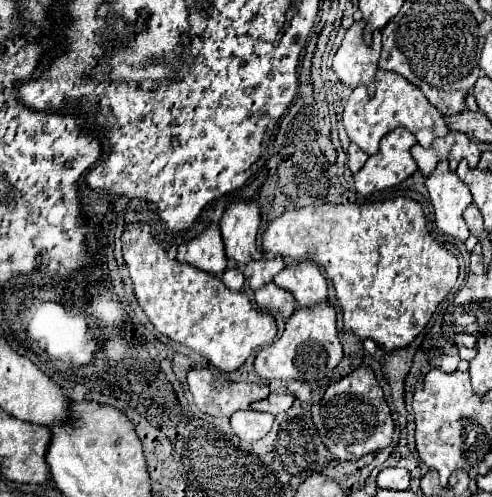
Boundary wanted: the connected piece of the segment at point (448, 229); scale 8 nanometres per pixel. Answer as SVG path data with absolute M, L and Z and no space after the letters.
M440 160L436 170L426 178L426 190L434 206L436 226L458 240L468 238L468 226L462 218L462 212L472 204L472 194L468 186L458 178L456 172L448 170L448 162Z

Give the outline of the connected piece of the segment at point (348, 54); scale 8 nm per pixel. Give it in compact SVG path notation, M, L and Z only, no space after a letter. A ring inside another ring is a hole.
M364 20L354 22L348 28L344 40L340 42L340 48L334 58L334 64L338 64L338 70L342 70L342 82L348 84L350 88L356 88L360 84L370 86L378 70L378 60L382 50L381 32L377 30L372 46L366 46L362 40L362 30L364 30Z

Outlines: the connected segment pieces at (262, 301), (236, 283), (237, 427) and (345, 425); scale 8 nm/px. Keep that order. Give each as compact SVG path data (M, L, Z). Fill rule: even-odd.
M268 282L268 286L256 290L254 298L260 308L270 312L280 312L284 318L290 318L292 312L296 310L296 300L292 298L292 294L276 288L274 282Z
M228 266L222 274L222 282L230 288L230 290L242 290L244 286L244 276L240 272L238 266Z
M246 410L246 412L236 412L230 418L232 422L232 430L246 442L256 442L258 438L266 436L272 428L274 416L272 414L264 414L264 412L254 412L254 410Z
M360 366L348 376L332 382L320 402L312 406L312 420L324 438L324 446L340 460L358 460L366 454L390 446L394 436L394 422L384 392L368 366ZM352 438L352 440L348 440Z

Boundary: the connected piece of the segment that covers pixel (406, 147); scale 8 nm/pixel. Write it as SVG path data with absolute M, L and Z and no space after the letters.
M396 128L380 140L378 154L370 156L366 164L354 174L354 186L360 194L372 194L400 184L410 178L418 166L410 154L416 138L404 130Z

